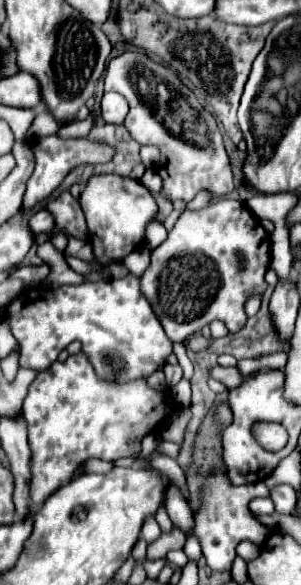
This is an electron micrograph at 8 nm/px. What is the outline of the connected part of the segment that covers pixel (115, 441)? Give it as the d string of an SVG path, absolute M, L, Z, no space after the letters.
M85 354L69 356L65 362L53 362L45 372L37 374L23 400L23 414L29 424L33 504L41 508L47 496L53 494L61 482L67 482L75 468L89 458L119 460L139 456L141 438L157 428L169 408L175 408L175 402L147 388L145 380L123 386L101 382L93 374L93 366L89 366Z

